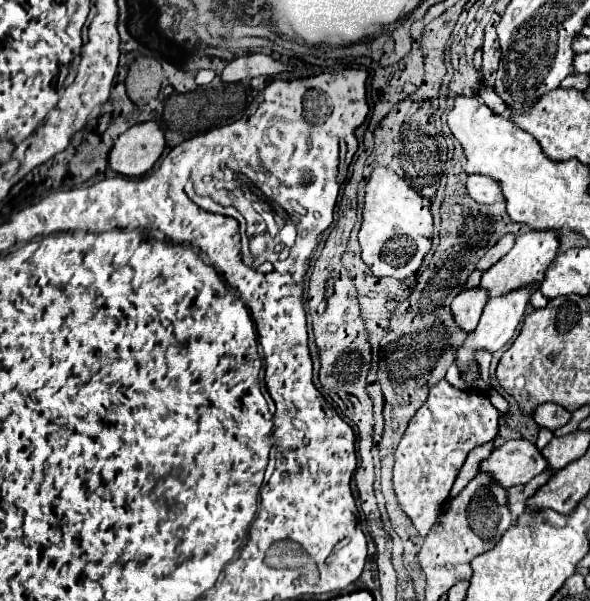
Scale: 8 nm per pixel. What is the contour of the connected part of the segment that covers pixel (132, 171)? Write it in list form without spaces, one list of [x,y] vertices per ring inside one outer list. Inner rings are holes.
[[[144,121],[118,137],[110,151],[110,169],[138,177],[148,173],[166,149],[166,137],[158,121]]]

